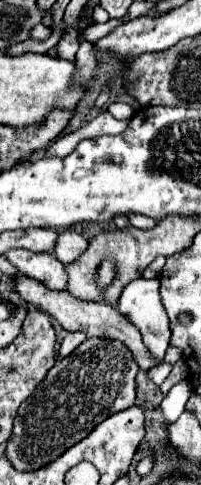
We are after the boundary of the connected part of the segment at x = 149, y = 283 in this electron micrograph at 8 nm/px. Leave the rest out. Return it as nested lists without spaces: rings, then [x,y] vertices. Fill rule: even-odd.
[[[133,280],[125,286],[121,298],[119,298],[119,312],[135,324],[141,334],[143,342],[149,348],[149,352],[163,360],[165,350],[169,348],[171,328],[167,312],[159,298],[159,280]]]

